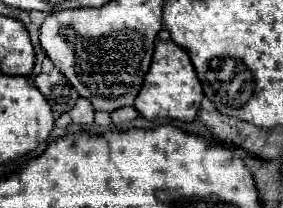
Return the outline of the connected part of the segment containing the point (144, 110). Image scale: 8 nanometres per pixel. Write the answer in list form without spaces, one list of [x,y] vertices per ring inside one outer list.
[[[162,28],[156,38],[156,48],[154,48],[154,58],[152,58],[150,70],[144,78],[144,84],[134,102],[134,108],[148,120],[156,120],[156,118],[176,120],[178,118],[182,122],[192,122],[198,114],[202,96],[204,96],[202,84],[194,72],[188,52],[182,46],[178,46],[174,40],[170,40],[170,32],[166,28]]]

